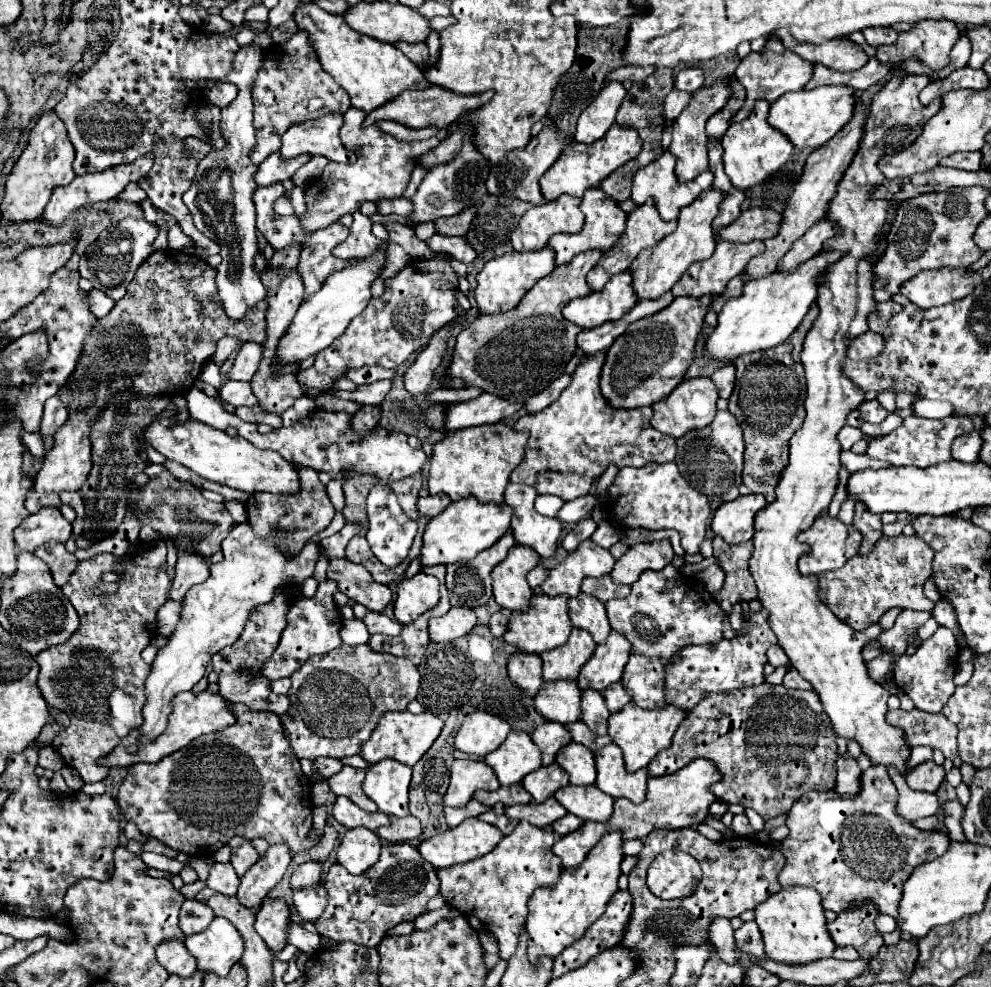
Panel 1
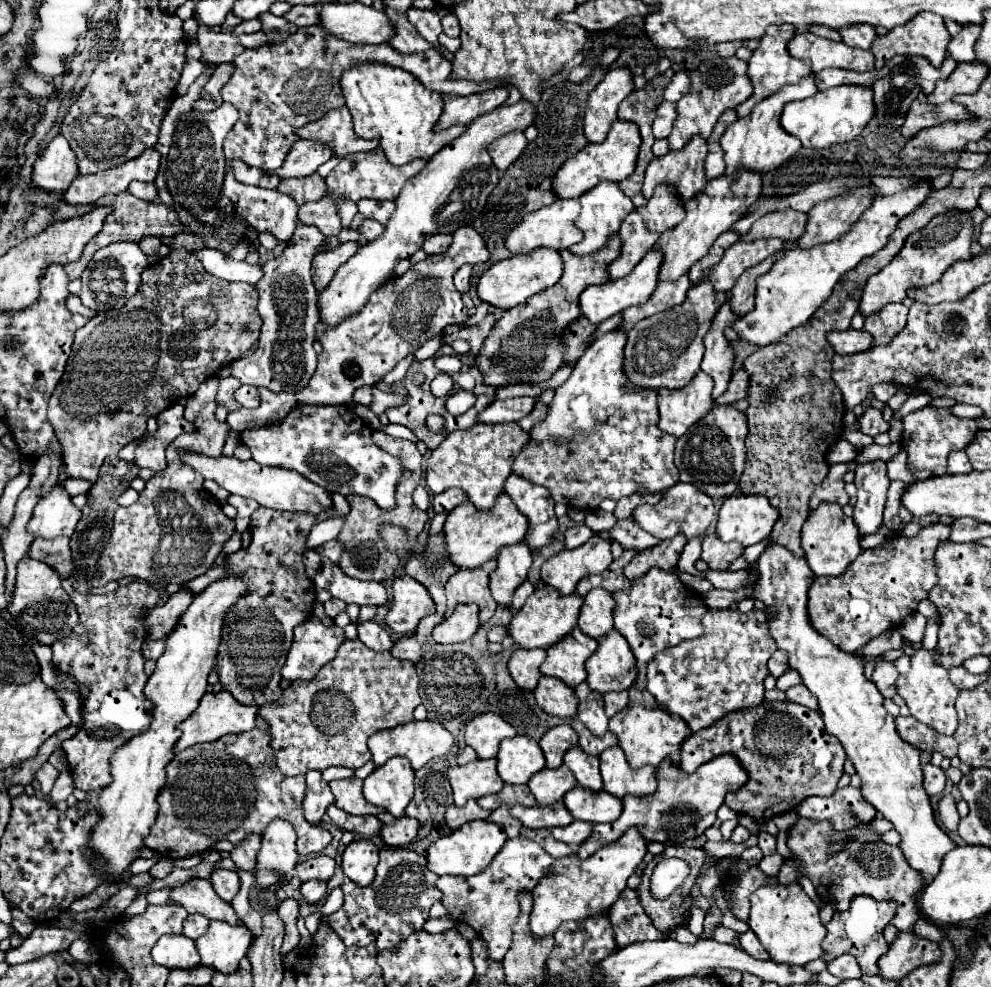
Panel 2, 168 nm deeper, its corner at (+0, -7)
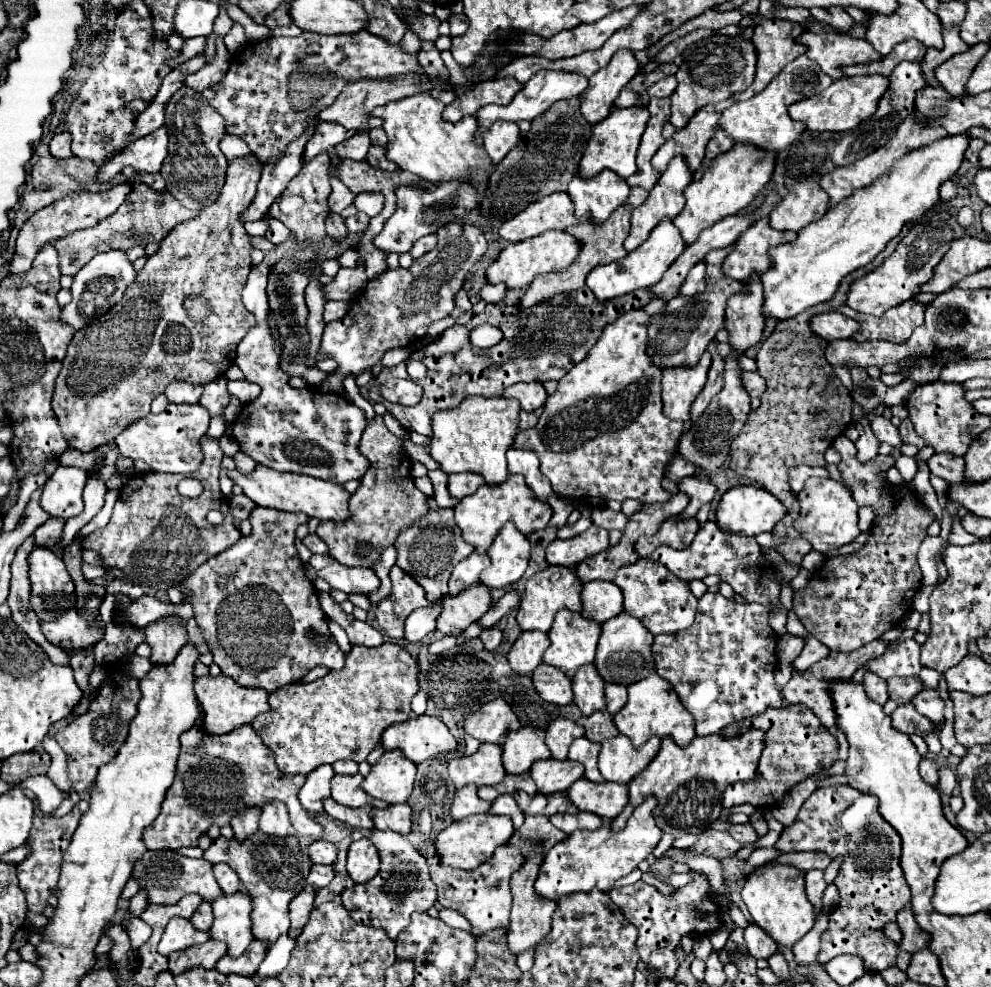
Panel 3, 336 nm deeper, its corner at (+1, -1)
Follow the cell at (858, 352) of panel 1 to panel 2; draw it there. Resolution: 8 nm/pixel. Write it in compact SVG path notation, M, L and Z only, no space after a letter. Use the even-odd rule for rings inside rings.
M855 329L833 331L827 335L827 341L839 355L855 355L859 351L867 351L873 345L873 339L871 335L867 335L867 331L855 331Z

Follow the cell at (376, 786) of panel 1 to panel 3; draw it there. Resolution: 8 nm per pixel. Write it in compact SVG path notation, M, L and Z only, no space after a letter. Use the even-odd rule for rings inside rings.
M398 749L384 751L376 765L362 781L362 789L386 803L406 803L414 787L416 765L408 761Z

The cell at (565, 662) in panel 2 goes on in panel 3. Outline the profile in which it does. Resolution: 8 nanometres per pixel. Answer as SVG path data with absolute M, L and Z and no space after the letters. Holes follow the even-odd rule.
M560 609L548 637L550 647L544 653L544 663L558 667L572 677L578 667L594 661L600 623L584 619L570 609Z

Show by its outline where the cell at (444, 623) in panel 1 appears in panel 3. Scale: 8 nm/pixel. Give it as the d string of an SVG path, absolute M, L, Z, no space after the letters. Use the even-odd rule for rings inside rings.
M482 583L470 585L458 595L442 599L442 613L438 617L438 631L444 635L460 635L470 623L480 619L492 607L492 593Z

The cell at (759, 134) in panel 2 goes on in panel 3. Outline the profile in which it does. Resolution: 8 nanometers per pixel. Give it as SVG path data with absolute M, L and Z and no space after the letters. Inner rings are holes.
M806 55L796 57L796 61L790 61L786 65L786 69L782 69L764 91L756 93L752 99L748 101L740 101L730 105L728 109L724 109L720 125L726 131L728 137L732 137L734 141L748 141L756 147L762 149L784 149L786 145L794 143L798 139L798 135L806 129L806 125L802 125L802 121L794 121L788 115L788 107L800 99L804 99L806 95L814 95L824 91L828 85L832 85L832 79L822 73L822 69L818 67L818 63L810 61Z

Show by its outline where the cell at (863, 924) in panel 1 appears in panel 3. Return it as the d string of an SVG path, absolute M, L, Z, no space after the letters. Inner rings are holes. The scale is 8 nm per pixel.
M848 785L820 787L804 801L794 825L784 829L776 847L782 853L822 851L832 859L842 857L838 877L834 879L834 885L838 887L838 893L840 893L840 901L838 901L838 907L828 915L828 929L822 933L820 951L816 957L818 963L824 965L826 961L848 953L848 955L862 957L866 971L882 971L896 965L898 945L894 945L894 941L890 941L884 935L884 925L890 921L896 921L896 913L910 901L910 889L902 877L902 867L900 867L902 843L900 843L898 831L878 813L878 799L866 793L858 793Z

